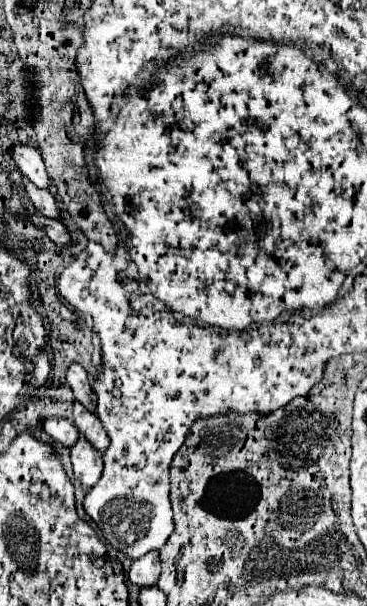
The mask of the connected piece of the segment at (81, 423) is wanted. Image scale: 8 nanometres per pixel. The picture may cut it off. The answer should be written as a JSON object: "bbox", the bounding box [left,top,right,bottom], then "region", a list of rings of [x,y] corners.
{"bbox":[73,401,109,453],"region":[[[75,401],[73,405],[73,421],[79,429],[81,435],[85,435],[101,453],[105,453],[107,445],[109,445],[109,437],[103,429],[103,423],[99,421],[99,417],[87,409],[83,409],[83,405],[79,405],[79,401]]]}

